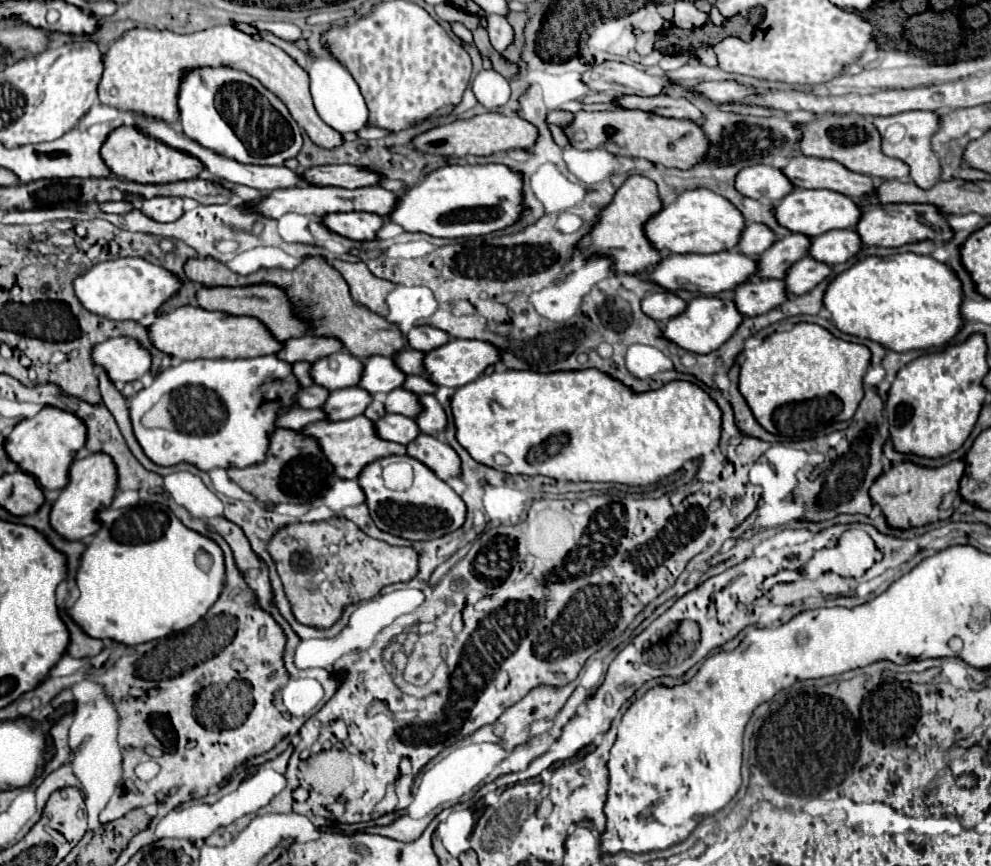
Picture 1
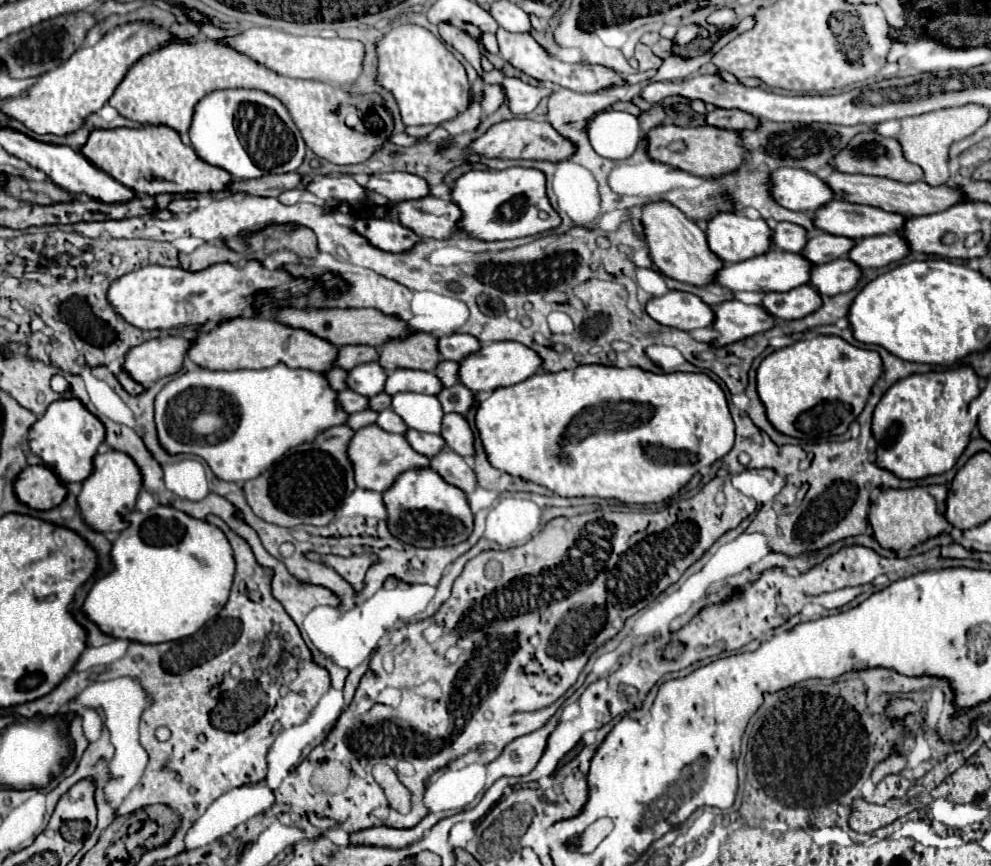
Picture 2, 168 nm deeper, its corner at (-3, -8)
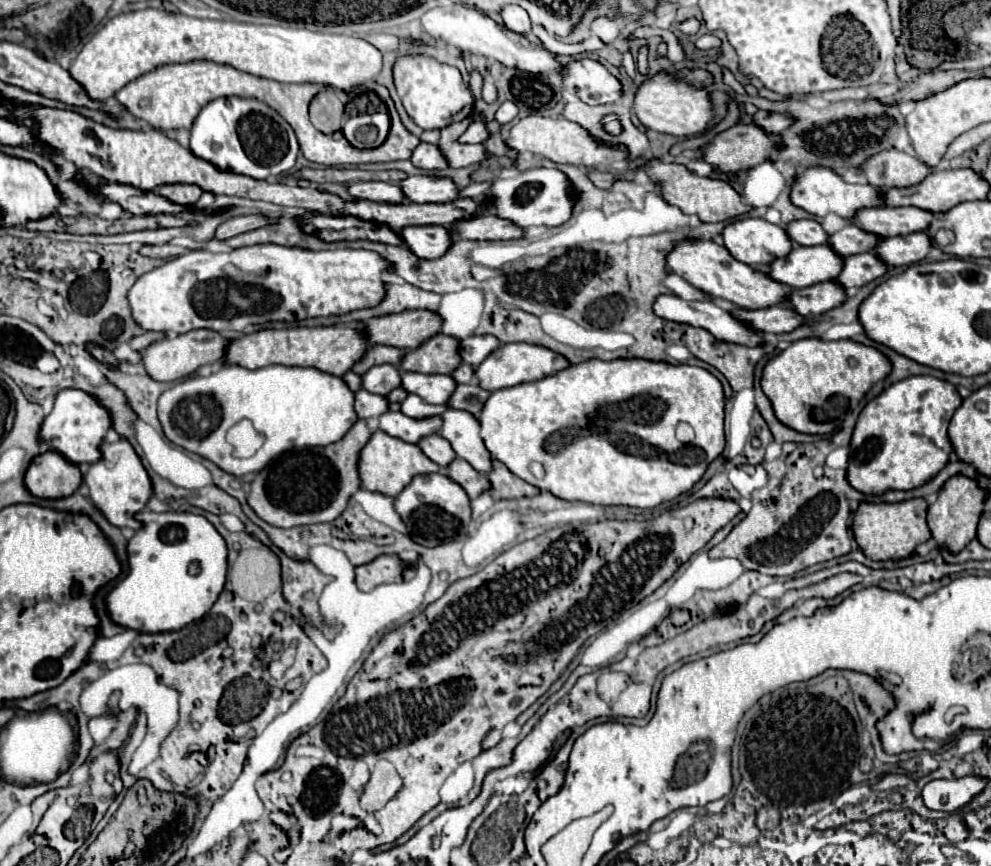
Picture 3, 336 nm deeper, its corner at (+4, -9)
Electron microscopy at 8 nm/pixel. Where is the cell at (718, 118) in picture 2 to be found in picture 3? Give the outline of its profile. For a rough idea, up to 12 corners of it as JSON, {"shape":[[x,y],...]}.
{"shape":[[759,110],[753,124],[765,134],[779,134],[789,126],[783,114]]}

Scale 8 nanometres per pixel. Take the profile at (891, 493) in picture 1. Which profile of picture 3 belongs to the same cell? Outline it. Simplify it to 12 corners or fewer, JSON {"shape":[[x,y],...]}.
{"shape":[[861,502],[853,534],[873,560],[907,558],[931,538],[927,502]]}

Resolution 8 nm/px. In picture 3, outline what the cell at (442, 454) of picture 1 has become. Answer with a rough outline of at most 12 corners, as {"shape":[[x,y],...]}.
{"shape":[[455,458],[445,472],[477,498],[489,488],[487,476]]}

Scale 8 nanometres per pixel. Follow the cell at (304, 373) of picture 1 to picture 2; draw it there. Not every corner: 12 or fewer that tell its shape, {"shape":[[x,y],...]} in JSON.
{"shape":[[334,367],[326,373],[330,385],[336,391],[348,389],[344,379],[348,371]]}

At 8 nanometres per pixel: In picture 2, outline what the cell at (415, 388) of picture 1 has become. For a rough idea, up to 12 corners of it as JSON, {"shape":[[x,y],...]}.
{"shape":[[462,383],[442,389],[444,413],[466,415],[476,395]]}

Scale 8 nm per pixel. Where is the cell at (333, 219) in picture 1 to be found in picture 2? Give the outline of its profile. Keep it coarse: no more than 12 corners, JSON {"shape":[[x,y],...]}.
{"shape":[[356,219],[352,227],[392,253],[420,241],[396,219]]}

